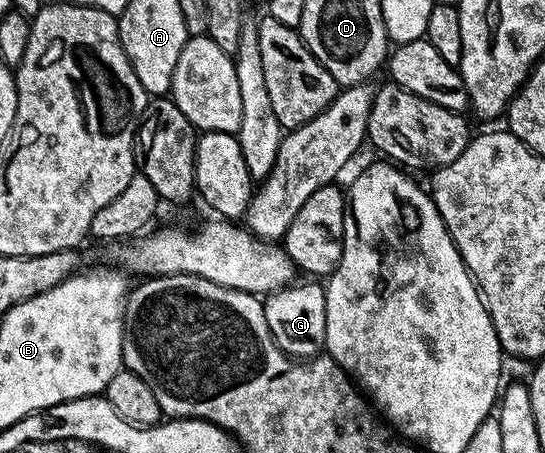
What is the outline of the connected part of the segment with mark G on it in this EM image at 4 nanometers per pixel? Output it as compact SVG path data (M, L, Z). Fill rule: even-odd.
M294 281L265 296L262 308L276 345L295 360L312 359L326 345L326 289L321 282Z

